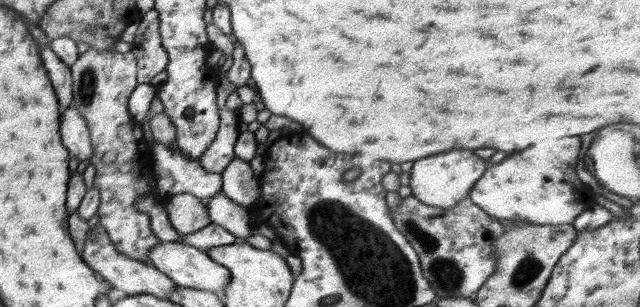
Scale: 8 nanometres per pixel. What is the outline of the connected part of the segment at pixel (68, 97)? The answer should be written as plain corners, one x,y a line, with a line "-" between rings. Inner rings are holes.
41,45
40,50
43,62
45,62
45,68
47,68
49,78
51,78
51,84
55,88
55,92
57,92
57,98
59,98
59,108
61,108
61,112
65,112
73,102
70,66
63,64
63,61
51,50
49,45

